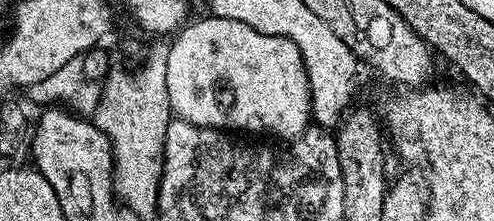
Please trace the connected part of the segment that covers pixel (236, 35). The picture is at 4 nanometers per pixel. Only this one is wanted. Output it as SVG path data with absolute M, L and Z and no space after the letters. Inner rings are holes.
M207 18L189 22L171 40L166 61L166 91L171 114L199 127L215 127L228 133L265 131L285 141L299 139L310 126L312 94L298 45L281 35L258 33L258 29L250 29L250 25L242 21Z

